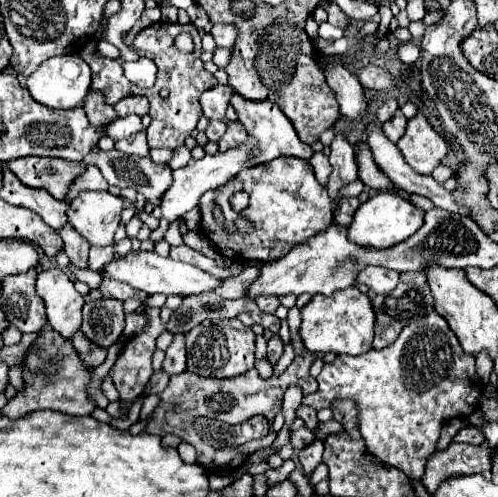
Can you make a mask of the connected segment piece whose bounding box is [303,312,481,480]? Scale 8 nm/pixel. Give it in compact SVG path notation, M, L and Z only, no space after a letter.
M437 312L405 326L399 338L387 348L369 350L361 356L337 356L331 364L323 366L317 376L317 384L317 392L303 396L303 404L321 410L329 408L335 398L353 398L359 406L359 428L367 442L367 450L385 464L401 468L411 480L421 480L425 472L425 462L435 452L439 440L439 426L443 426L451 418L467 416L477 410L477 400L481 396L479 376L475 372L475 358L463 352L457 342L457 336Z

